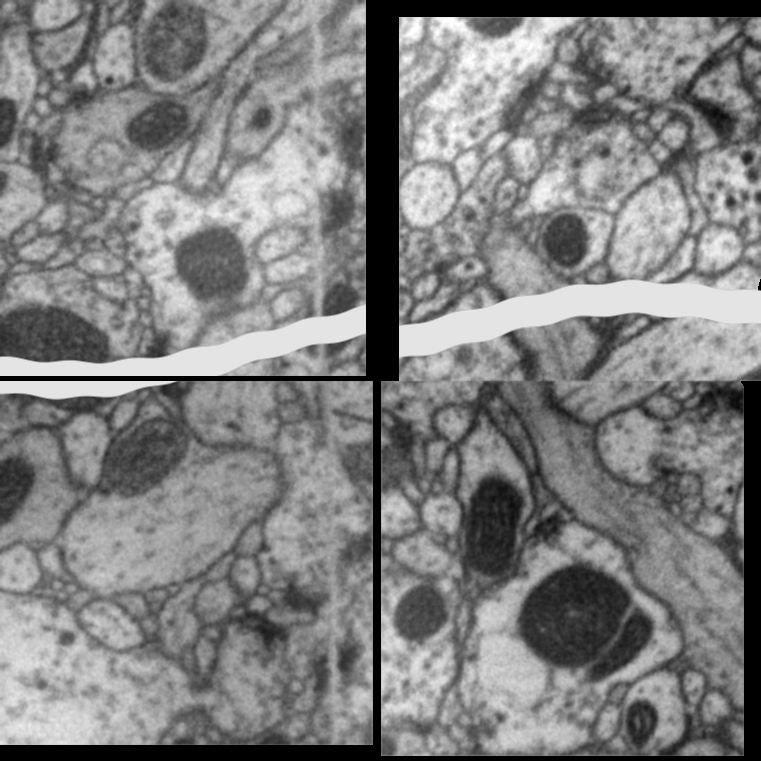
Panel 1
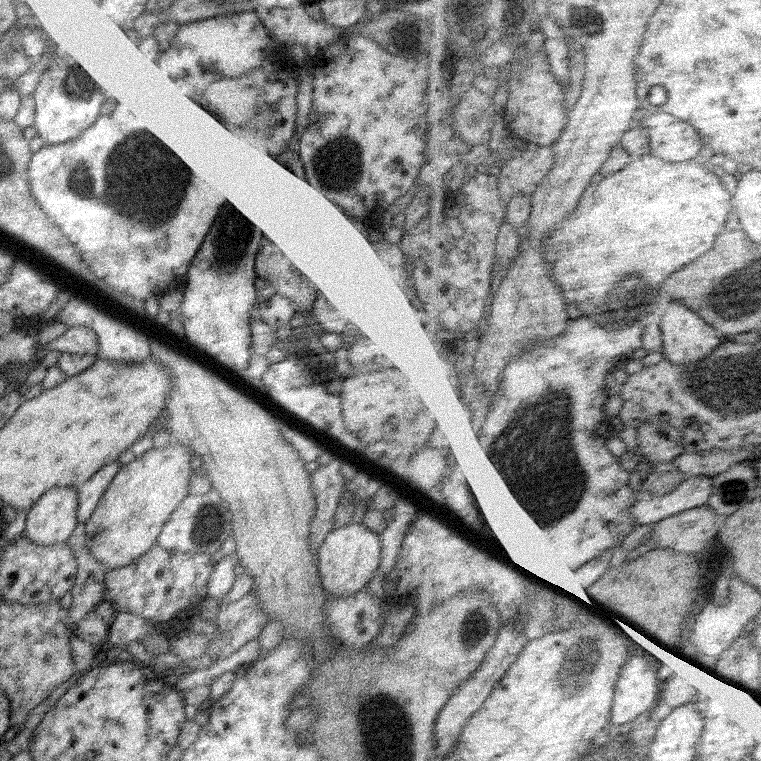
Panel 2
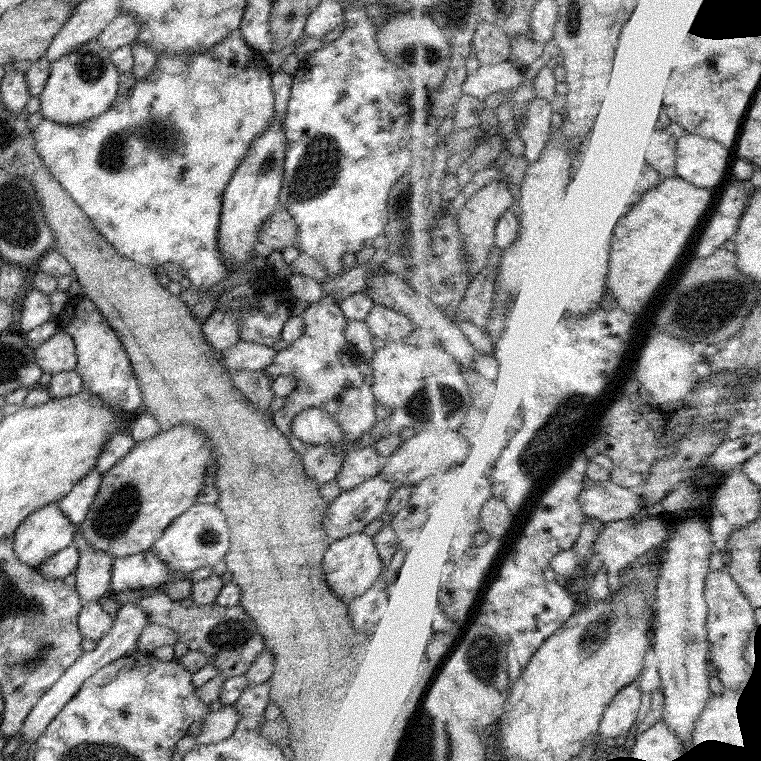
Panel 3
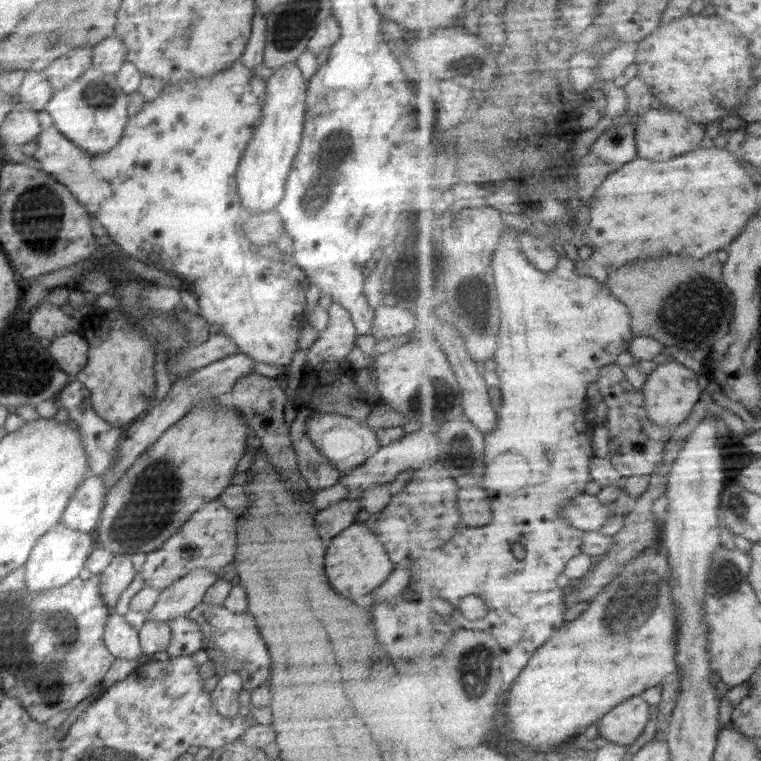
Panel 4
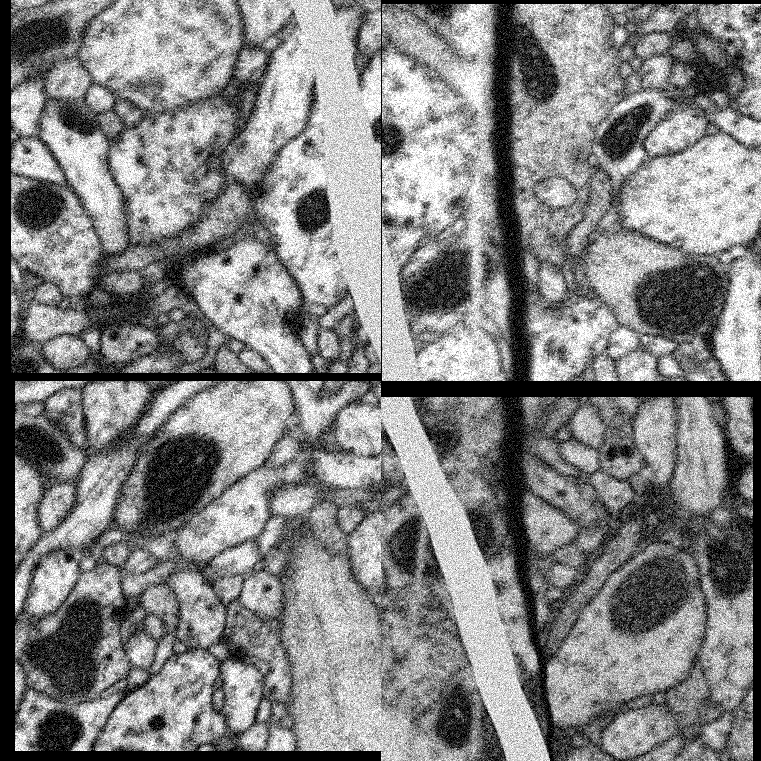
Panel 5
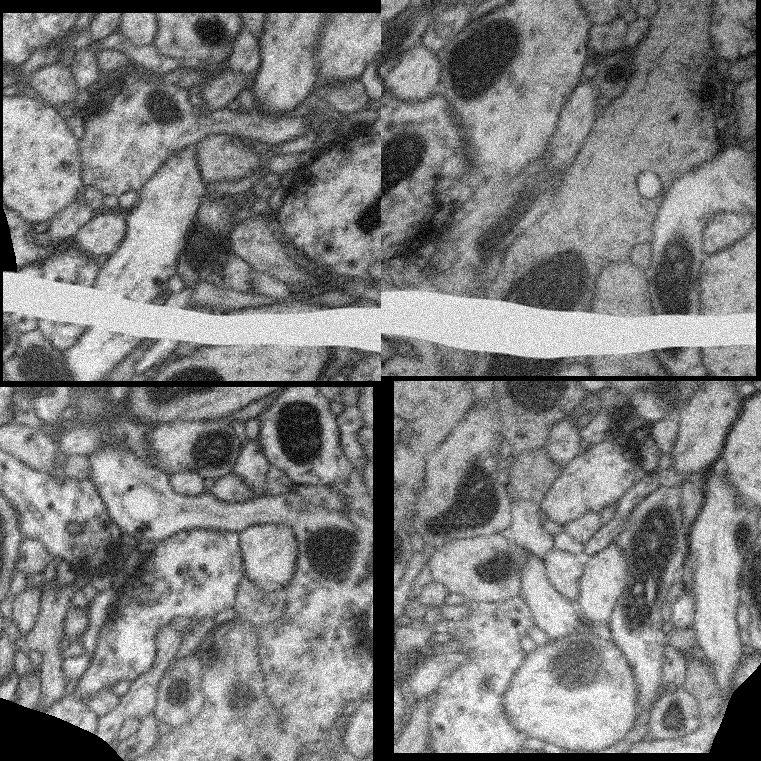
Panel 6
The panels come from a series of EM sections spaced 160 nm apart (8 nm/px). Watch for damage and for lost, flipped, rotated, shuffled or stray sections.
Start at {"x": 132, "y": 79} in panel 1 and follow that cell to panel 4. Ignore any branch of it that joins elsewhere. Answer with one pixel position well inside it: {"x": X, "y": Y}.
{"x": 622, "y": 726}

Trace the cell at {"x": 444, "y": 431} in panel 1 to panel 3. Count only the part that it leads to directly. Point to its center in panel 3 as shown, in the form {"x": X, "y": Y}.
{"x": 244, "y": 356}

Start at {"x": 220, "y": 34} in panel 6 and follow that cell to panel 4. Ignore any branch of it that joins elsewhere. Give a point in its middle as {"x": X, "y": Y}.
{"x": 108, "y": 56}

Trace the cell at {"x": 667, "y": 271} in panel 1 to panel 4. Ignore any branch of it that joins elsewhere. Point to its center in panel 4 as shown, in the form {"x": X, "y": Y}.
{"x": 82, "y": 512}

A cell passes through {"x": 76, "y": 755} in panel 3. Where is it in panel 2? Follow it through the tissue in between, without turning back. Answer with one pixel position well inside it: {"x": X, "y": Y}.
{"x": 98, "y": 750}

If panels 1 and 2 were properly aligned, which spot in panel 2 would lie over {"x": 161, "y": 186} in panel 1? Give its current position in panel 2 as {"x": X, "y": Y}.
{"x": 587, "y": 560}

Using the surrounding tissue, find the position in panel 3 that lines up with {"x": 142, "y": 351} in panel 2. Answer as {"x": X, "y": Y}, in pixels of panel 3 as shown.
{"x": 128, "y": 363}

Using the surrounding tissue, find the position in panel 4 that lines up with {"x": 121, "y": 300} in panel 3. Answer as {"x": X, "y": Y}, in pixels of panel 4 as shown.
{"x": 132, "y": 305}

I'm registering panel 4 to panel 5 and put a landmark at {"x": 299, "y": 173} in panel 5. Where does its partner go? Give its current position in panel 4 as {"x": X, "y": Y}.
{"x": 295, "y": 175}

